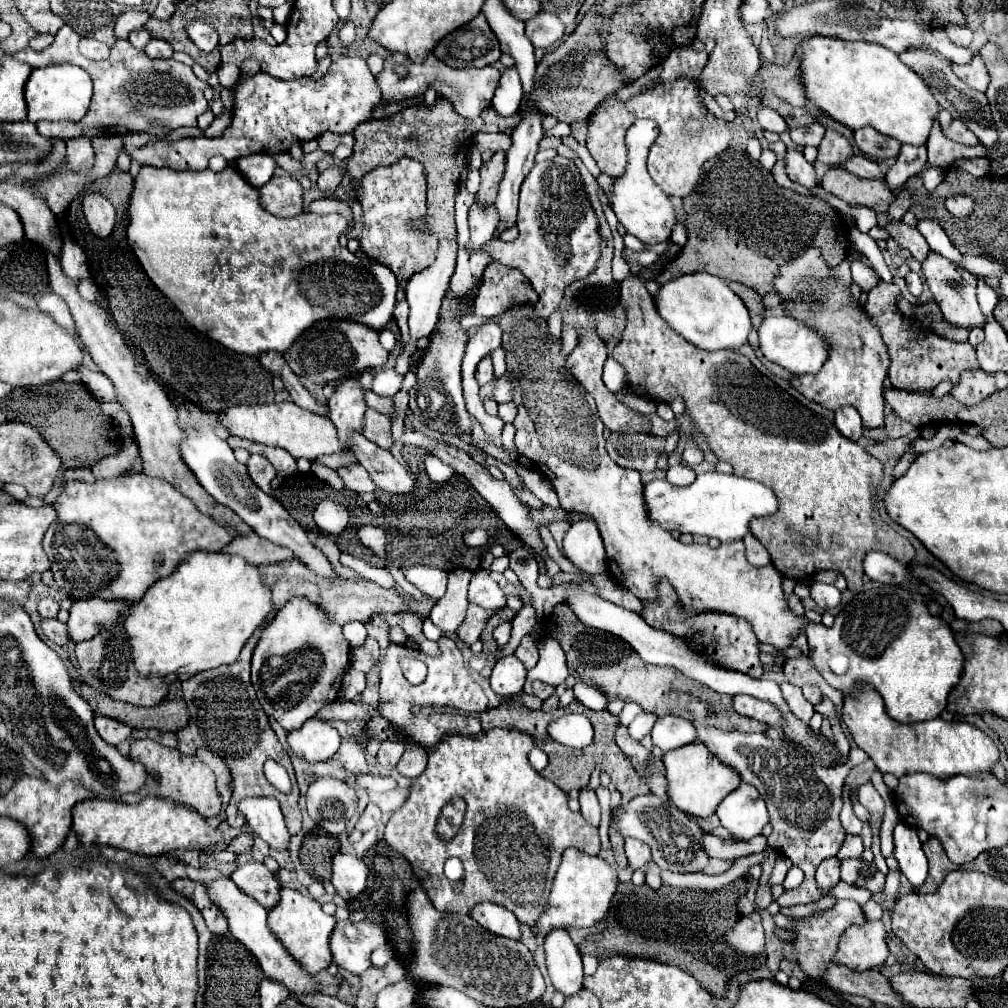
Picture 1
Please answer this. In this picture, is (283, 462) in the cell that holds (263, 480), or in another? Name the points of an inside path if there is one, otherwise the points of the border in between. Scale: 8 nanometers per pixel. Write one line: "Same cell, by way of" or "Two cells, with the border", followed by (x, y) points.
Two cells, with the border (251, 455), (258, 453), (267, 458), (274, 467), (274, 470), (276, 470), (277, 475)

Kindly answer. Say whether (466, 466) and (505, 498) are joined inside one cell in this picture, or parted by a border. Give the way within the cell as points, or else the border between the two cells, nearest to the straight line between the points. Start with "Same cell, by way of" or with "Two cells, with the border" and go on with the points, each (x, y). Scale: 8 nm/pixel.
Same cell, by way of (484, 481)

